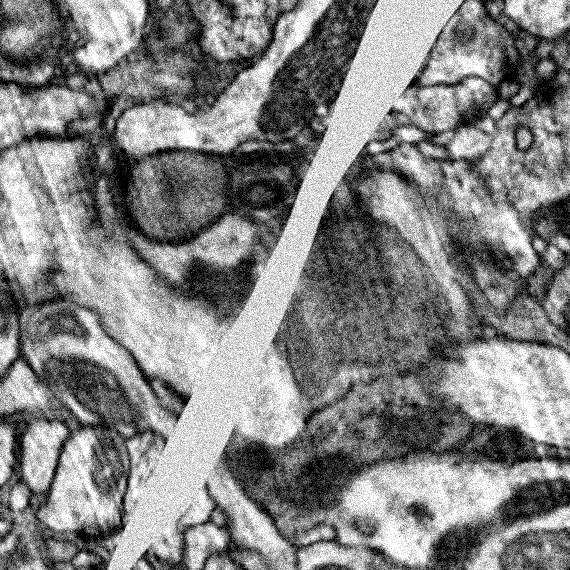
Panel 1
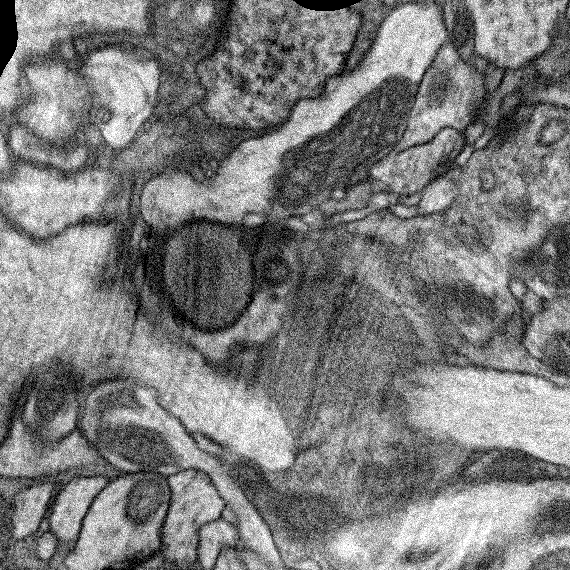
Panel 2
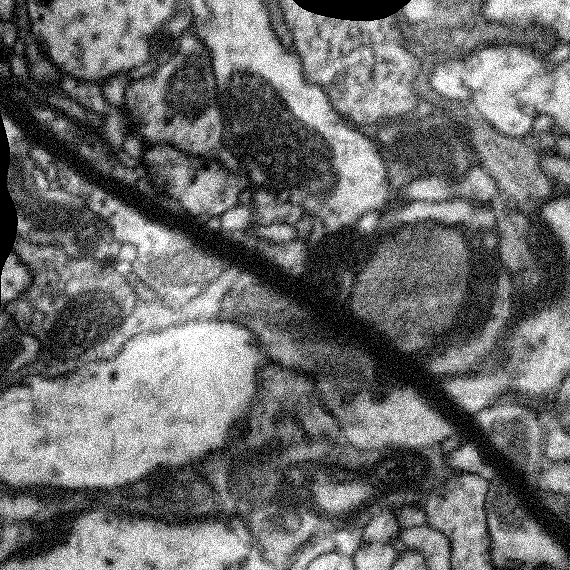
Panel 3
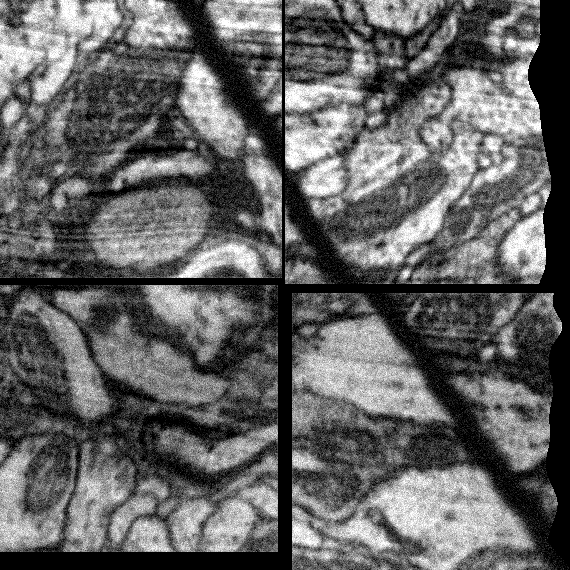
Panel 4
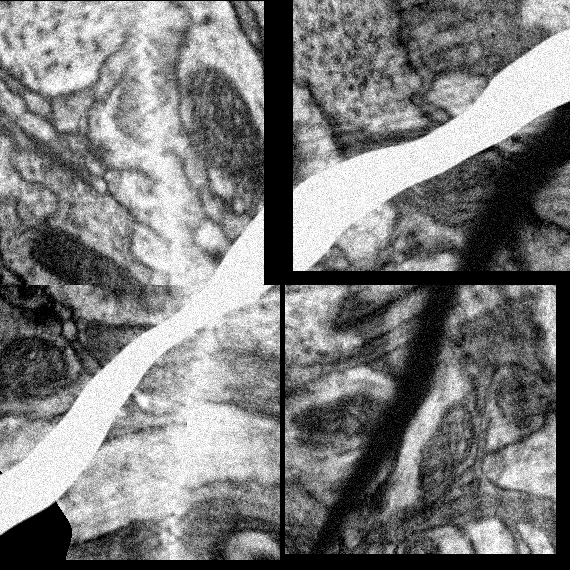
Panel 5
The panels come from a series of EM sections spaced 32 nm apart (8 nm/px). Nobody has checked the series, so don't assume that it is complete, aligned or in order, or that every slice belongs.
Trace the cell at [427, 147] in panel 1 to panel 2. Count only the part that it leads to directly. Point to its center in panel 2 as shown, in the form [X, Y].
[399, 210]

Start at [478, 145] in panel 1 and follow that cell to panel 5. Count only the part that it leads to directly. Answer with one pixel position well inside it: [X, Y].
[146, 246]

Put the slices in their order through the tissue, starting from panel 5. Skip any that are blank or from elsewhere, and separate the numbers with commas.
5, 4, 3, 2, 1

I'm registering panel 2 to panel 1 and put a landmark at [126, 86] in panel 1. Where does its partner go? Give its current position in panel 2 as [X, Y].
[144, 157]

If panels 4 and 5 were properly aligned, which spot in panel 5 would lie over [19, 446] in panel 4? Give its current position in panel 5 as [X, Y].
[452, 530]

